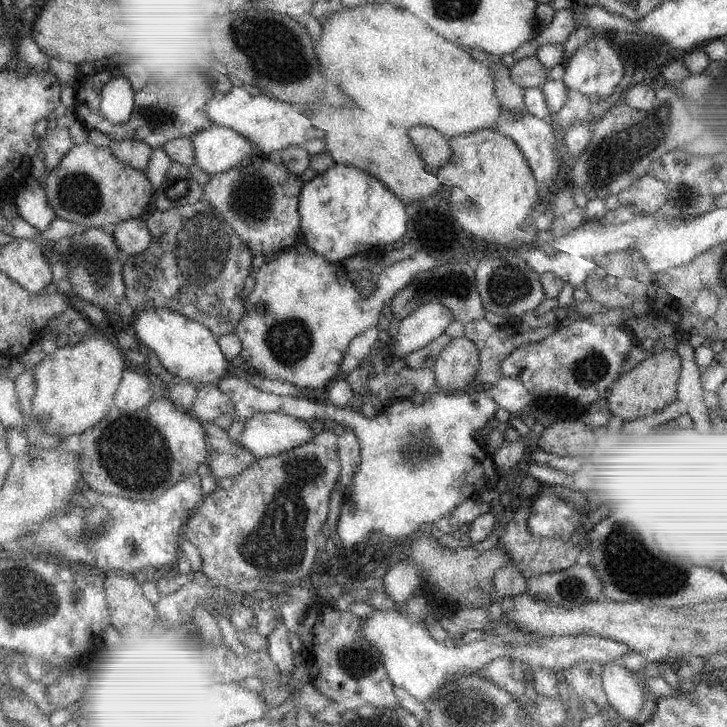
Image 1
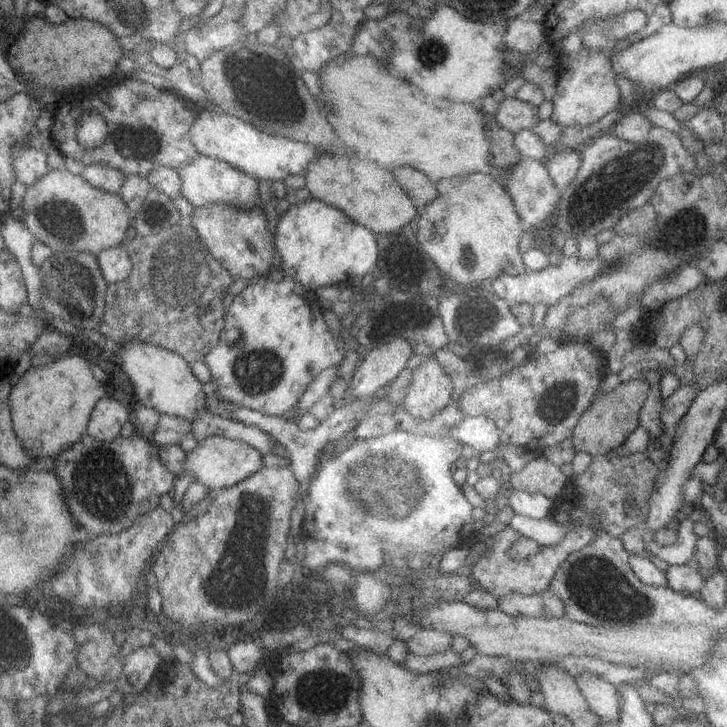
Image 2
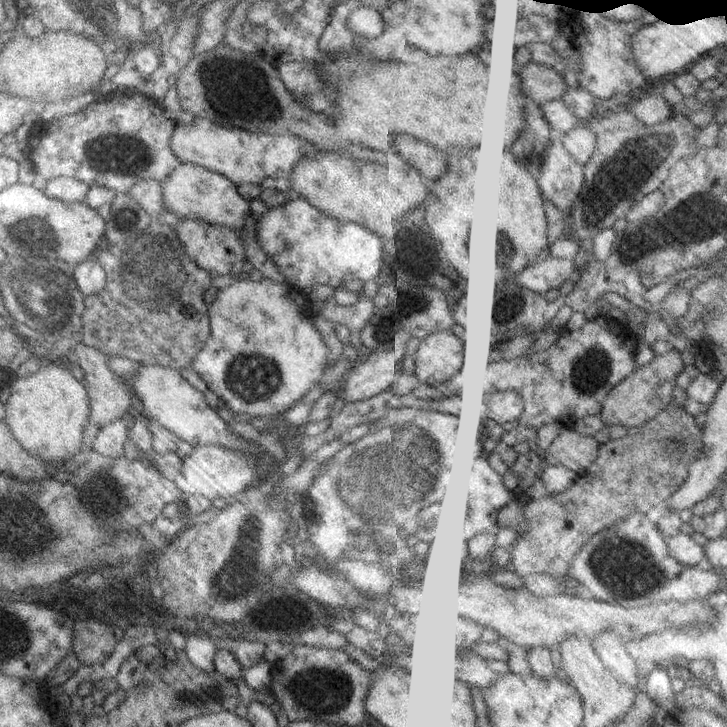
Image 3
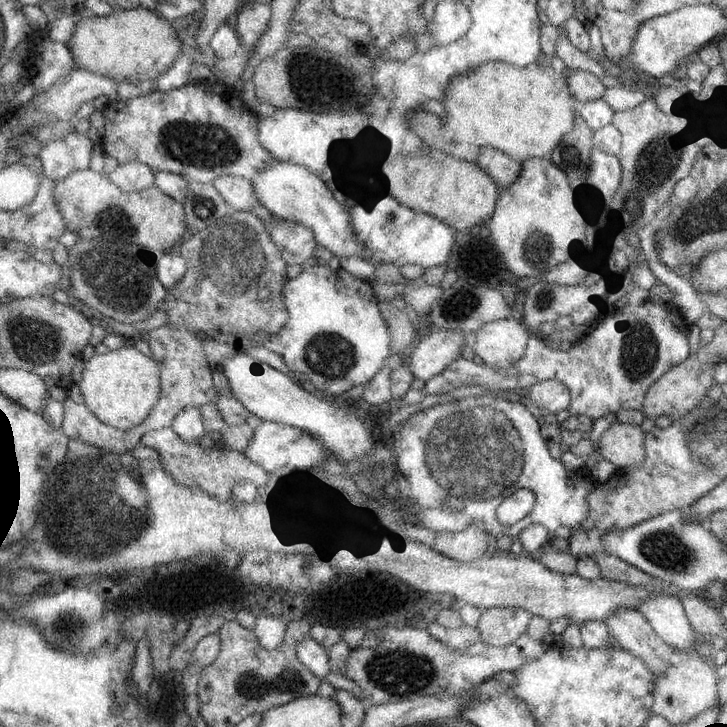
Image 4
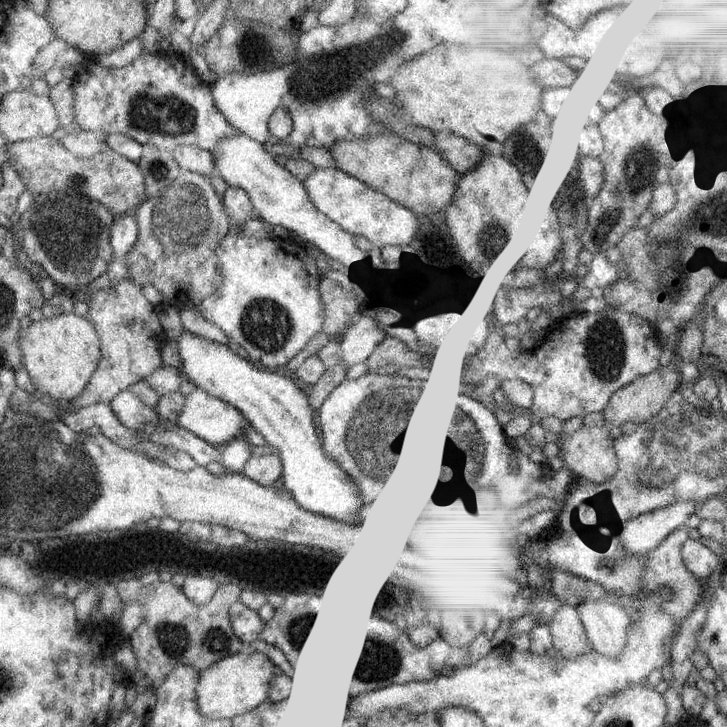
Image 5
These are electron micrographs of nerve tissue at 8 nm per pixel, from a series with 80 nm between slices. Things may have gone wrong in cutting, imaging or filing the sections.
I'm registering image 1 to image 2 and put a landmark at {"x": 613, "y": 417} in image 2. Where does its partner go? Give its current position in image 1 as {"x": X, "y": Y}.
{"x": 650, "y": 384}

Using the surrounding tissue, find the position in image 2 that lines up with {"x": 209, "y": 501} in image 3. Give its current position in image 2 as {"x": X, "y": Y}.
{"x": 205, "y": 492}

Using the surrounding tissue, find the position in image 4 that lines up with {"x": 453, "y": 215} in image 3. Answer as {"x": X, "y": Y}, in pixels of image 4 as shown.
{"x": 513, "y": 217}

